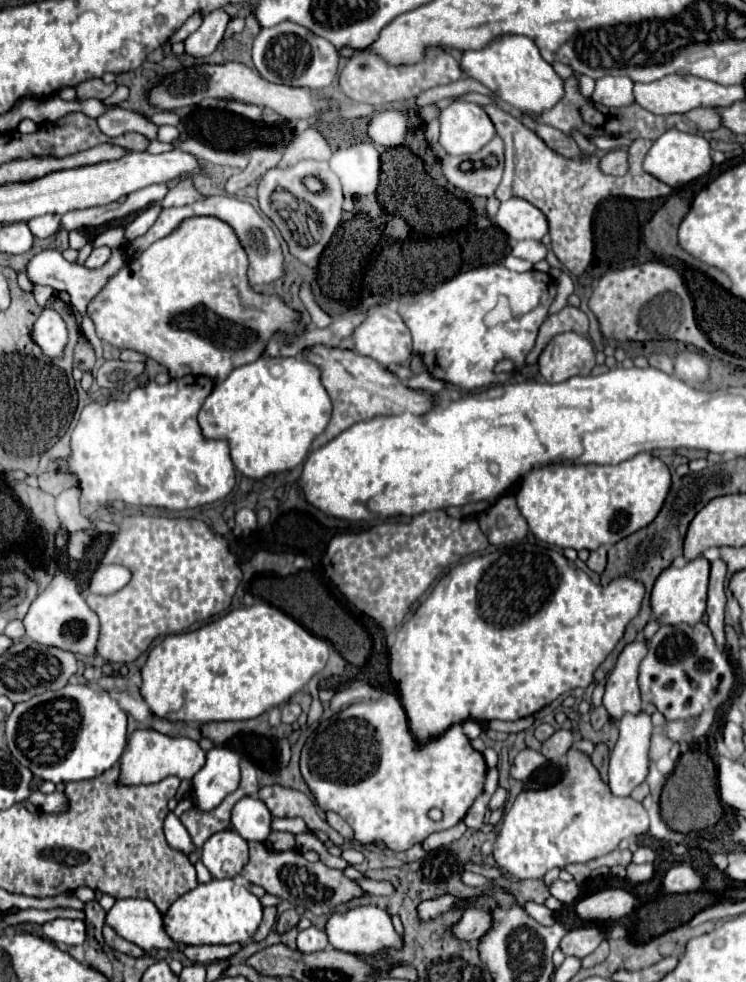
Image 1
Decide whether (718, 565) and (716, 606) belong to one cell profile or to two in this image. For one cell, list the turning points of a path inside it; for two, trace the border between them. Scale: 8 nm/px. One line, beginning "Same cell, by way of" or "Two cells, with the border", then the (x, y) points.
Same cell, by way of (713, 586)

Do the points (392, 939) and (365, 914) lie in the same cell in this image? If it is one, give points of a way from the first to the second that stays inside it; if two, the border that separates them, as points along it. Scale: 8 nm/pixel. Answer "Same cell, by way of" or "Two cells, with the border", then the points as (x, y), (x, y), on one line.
Same cell, by way of (375, 931)

